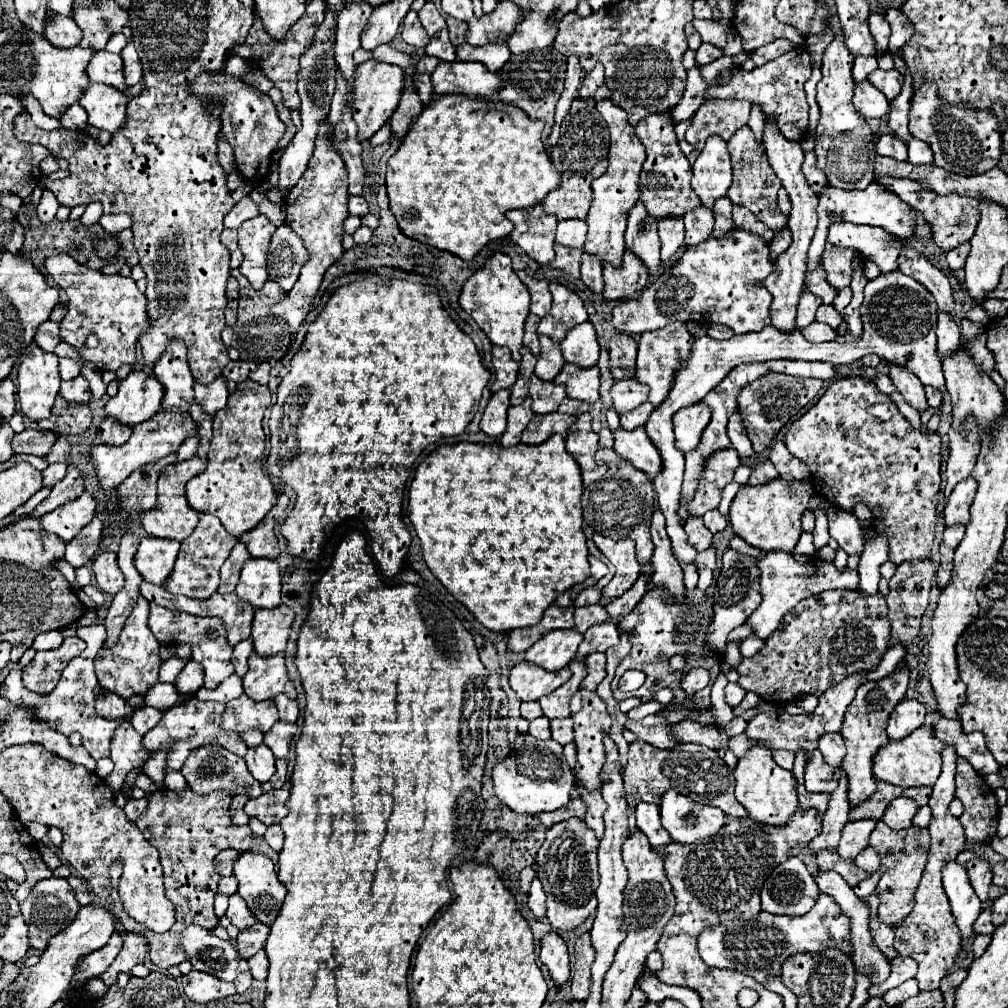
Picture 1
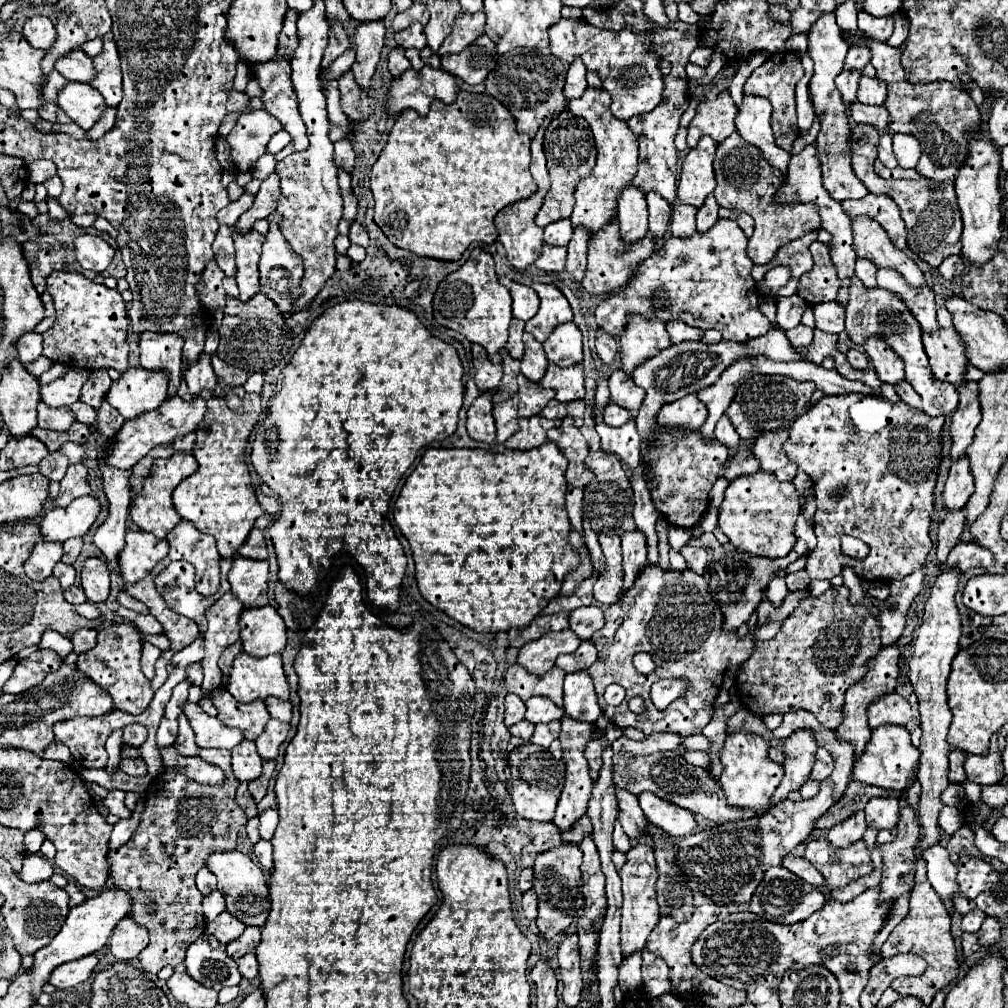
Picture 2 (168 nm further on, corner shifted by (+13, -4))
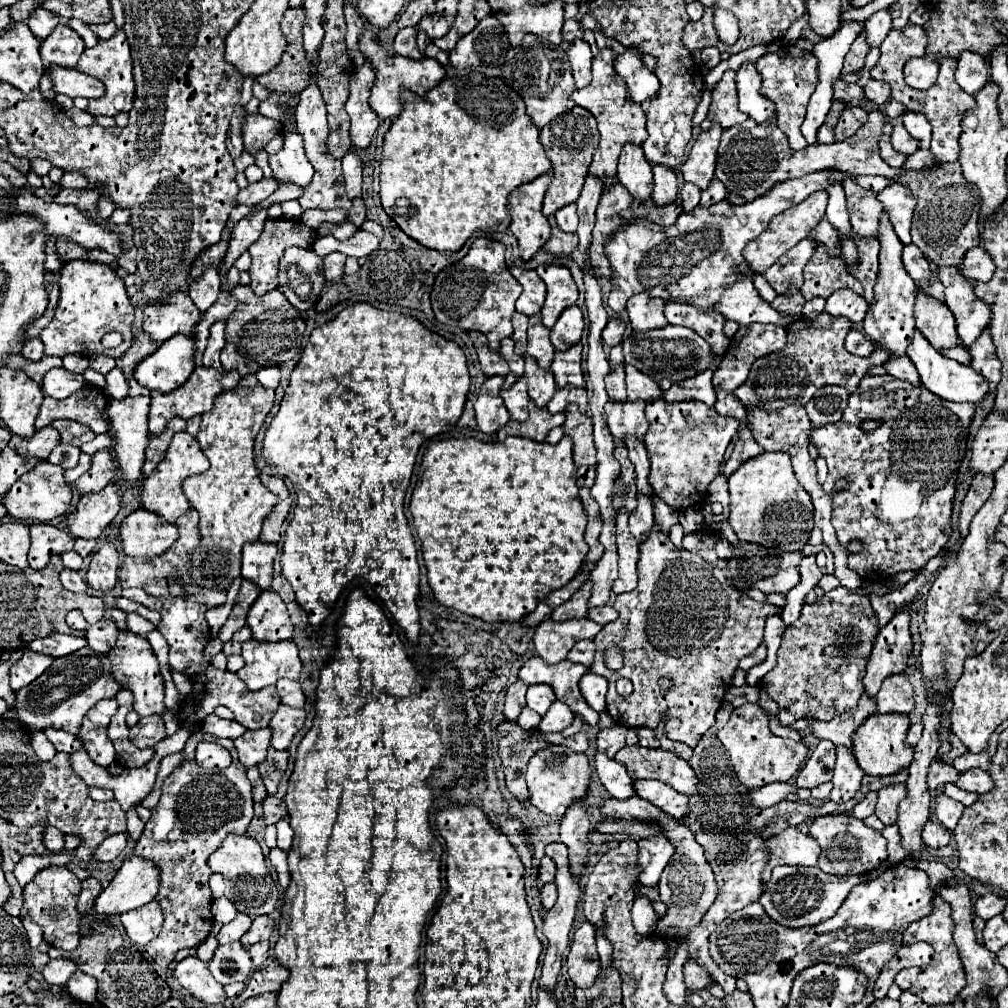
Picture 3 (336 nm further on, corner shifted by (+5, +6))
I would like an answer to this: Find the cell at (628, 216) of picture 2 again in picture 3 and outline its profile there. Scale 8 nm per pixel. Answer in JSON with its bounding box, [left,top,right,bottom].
[618,143,652,201]

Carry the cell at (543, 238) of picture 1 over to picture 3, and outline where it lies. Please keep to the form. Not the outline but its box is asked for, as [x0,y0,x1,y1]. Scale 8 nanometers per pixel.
[508,173,550,261]

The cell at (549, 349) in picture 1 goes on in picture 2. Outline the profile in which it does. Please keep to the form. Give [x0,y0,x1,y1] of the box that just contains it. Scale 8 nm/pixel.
[522,333,548,383]

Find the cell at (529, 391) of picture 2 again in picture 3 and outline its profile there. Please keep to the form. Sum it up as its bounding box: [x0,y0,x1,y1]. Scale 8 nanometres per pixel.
[524,357,556,407]

